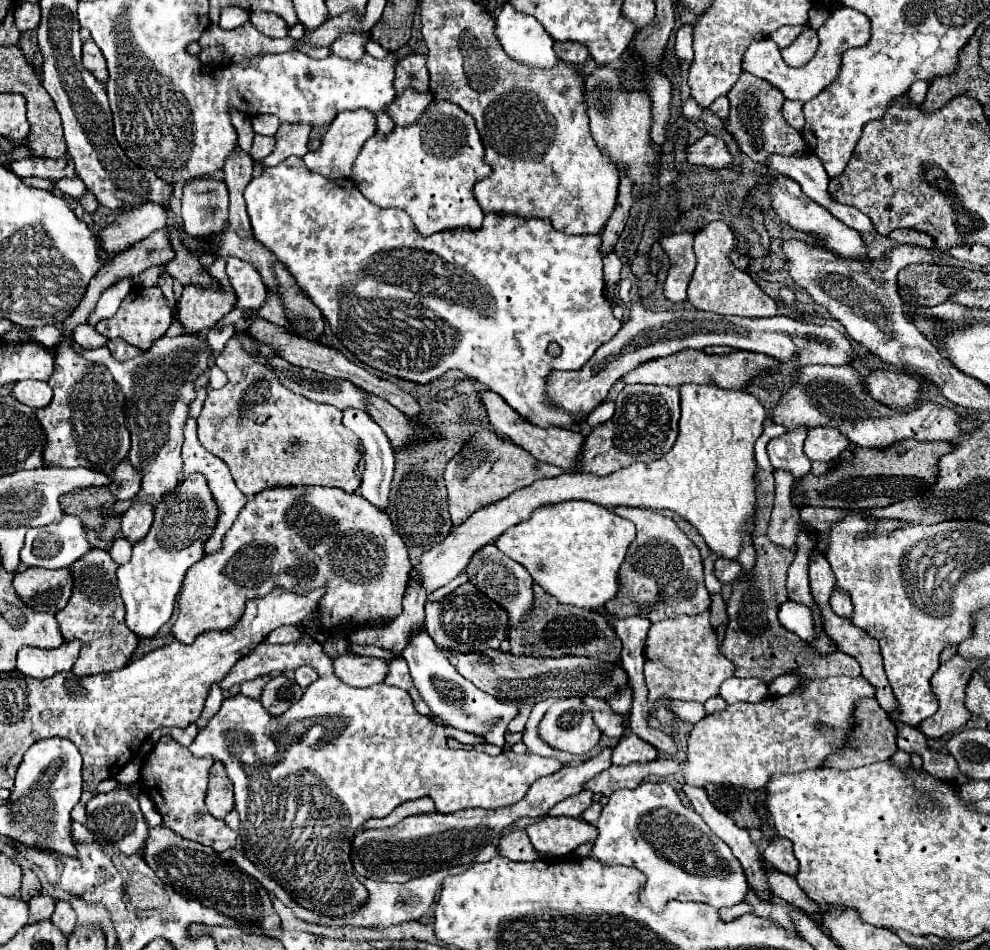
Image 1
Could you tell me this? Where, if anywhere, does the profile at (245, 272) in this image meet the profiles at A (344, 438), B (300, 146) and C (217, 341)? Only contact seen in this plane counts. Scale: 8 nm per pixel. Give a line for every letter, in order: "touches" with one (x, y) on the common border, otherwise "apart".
A: touches (262, 301)
B: apart
C: touches (227, 324)

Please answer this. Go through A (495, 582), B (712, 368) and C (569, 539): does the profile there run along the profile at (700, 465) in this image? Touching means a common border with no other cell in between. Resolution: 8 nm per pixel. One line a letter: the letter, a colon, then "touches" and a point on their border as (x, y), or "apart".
A: touches (475, 553)
B: touches (711, 383)
C: touches (552, 503)

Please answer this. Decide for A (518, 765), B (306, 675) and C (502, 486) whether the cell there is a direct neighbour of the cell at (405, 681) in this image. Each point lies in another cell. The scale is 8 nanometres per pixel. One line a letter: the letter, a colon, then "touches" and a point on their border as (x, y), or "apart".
A: touches (402, 688)
B: apart
C: apart

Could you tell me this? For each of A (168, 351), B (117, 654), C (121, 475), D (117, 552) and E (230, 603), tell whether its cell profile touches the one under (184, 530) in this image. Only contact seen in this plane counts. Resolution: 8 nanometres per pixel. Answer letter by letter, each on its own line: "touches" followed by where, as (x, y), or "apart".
A: touches (167, 492)
B: touches (123, 605)
C: apart
D: touches (130, 557)
E: touches (185, 574)

